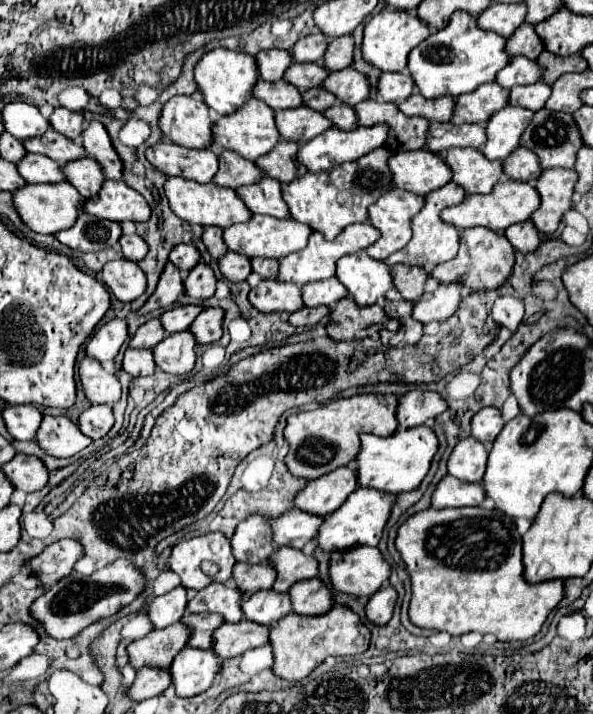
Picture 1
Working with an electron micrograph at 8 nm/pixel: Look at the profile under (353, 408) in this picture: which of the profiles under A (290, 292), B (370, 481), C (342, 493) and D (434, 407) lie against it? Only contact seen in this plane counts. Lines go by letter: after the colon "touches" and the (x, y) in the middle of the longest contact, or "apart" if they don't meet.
A: apart
B: touches (369, 433)
C: touches (329, 471)
D: touches (395, 411)

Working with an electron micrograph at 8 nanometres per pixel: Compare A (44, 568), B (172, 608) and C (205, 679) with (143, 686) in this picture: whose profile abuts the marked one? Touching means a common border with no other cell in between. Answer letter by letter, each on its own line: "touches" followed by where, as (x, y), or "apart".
A: apart
B: apart
C: touches (169, 675)

